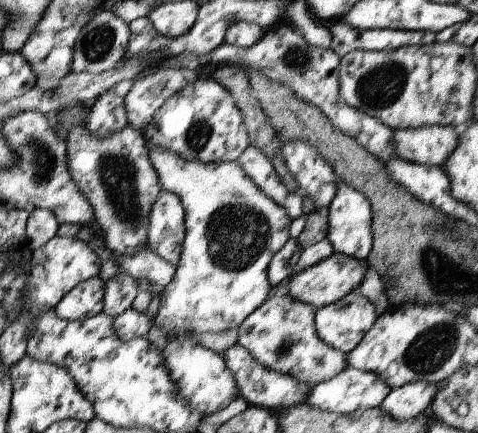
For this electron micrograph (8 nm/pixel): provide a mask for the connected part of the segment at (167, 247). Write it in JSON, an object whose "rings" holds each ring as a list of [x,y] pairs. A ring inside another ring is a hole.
{"rings":[[[162,190],[151,206],[147,247],[173,266],[179,264],[185,240],[185,210],[177,194]]]}

